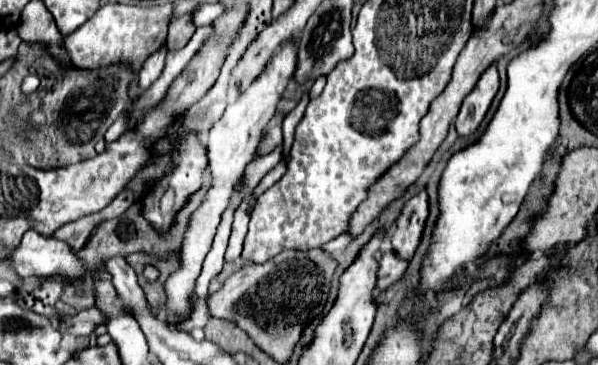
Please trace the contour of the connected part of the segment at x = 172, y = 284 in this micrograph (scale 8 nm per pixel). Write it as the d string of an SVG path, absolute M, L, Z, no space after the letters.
M287 41L271 57L271 61L263 69L263 73L247 89L241 91L237 101L227 105L221 119L209 131L207 155L209 155L209 171L211 171L215 181L213 181L213 187L207 193L205 203L199 207L199 211L191 219L191 225L189 225L189 231L187 231L185 243L183 243L181 267L179 267L179 271L175 271L165 281L167 307L173 315L187 315L189 313L189 295L195 289L195 279L201 273L203 259L205 259L207 251L211 249L217 225L221 221L221 213L229 205L229 197L231 197L231 191L233 191L237 179L243 175L247 163L253 159L255 149L257 149L259 139L261 139L261 131L267 127L267 123L275 115L277 103L281 101L283 91L285 91L287 83L291 81L295 69L297 69L297 41Z

